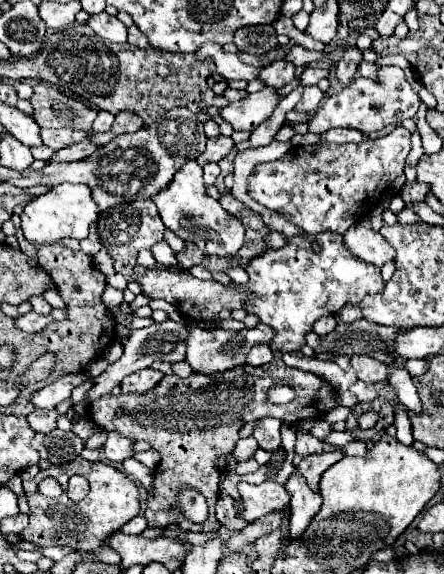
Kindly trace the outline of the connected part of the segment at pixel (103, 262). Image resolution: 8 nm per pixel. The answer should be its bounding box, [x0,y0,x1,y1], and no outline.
[94,249,112,275]

